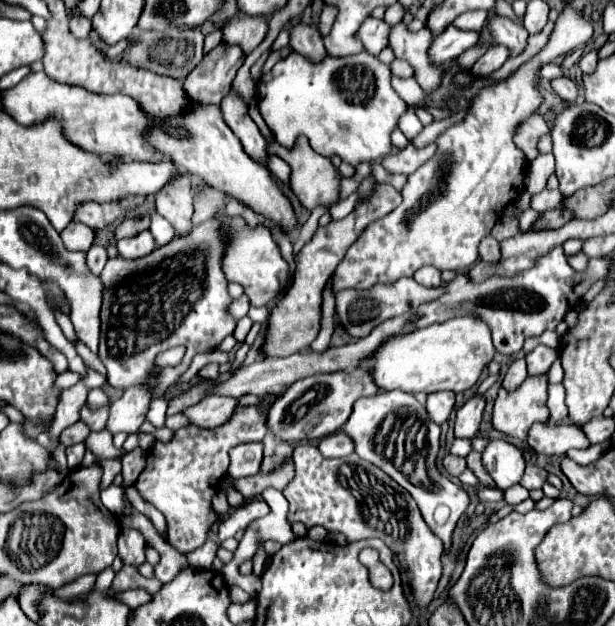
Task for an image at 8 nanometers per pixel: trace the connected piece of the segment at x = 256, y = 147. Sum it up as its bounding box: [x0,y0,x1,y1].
[220,91,268,161]

